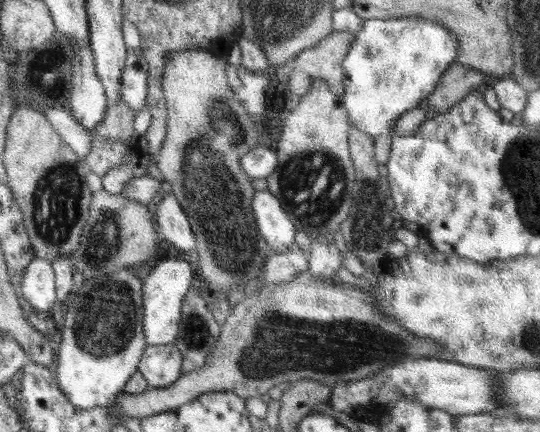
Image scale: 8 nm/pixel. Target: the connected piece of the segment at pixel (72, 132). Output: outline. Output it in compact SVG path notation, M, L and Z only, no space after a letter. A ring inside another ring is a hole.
M67 106L47 109L43 113L47 121L53 125L53 129L57 131L57 135L69 145L69 149L77 155L79 160L84 161L91 151L91 139L94 132L83 128Z

